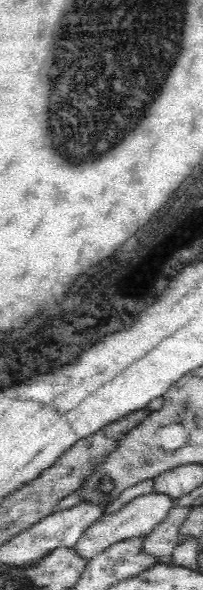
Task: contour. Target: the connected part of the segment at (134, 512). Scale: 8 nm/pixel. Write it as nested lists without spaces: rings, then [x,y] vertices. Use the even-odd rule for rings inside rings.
[[[152,491],[139,495],[118,511],[102,516],[96,523],[88,527],[73,548],[78,555],[89,560],[94,555],[102,553],[104,548],[110,547],[118,541],[147,536],[168,515],[168,511],[173,506],[172,498],[166,493]]]

